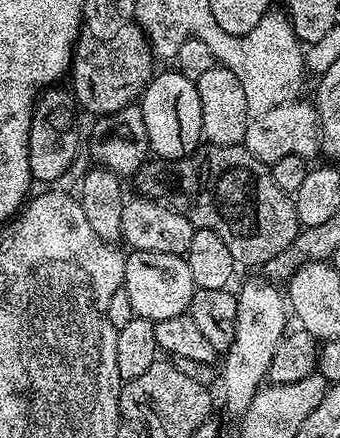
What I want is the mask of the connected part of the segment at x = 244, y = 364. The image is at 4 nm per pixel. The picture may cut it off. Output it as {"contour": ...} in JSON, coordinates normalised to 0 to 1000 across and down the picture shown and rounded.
{"contour":[[[785,637],[729,639],[709,653],[706,667],[691,669],[694,680],[694,742],[688,772],[676,781],[671,801],[656,806],[659,833],[641,840],[641,868],[659,874],[659,932],[685,954],[703,954],[735,927],[747,900],[779,874],[794,845],[794,817],[806,817],[806,799],[818,799],[818,781],[841,765],[835,749],[835,712],[841,721],[841,685],[809,646]]]}

